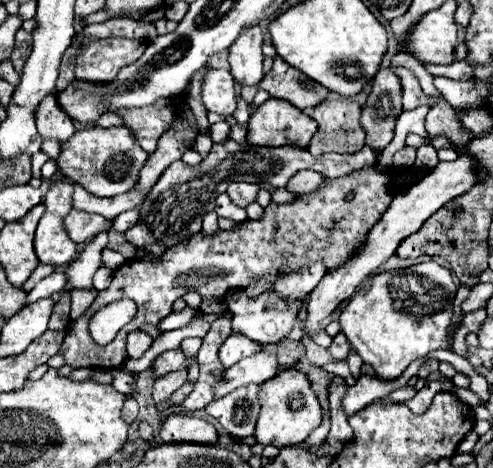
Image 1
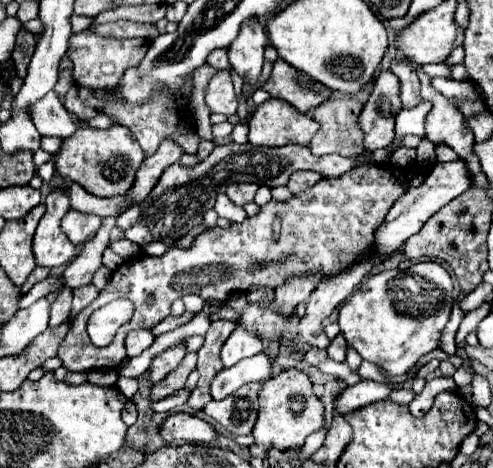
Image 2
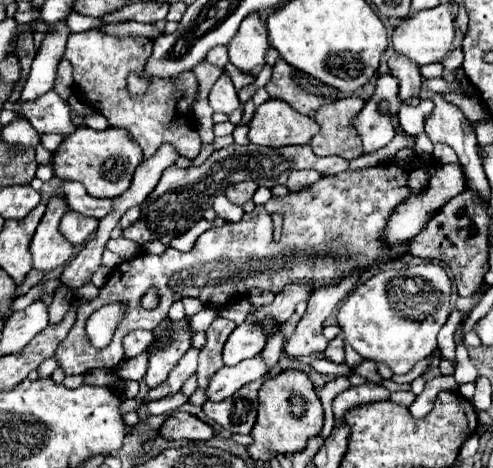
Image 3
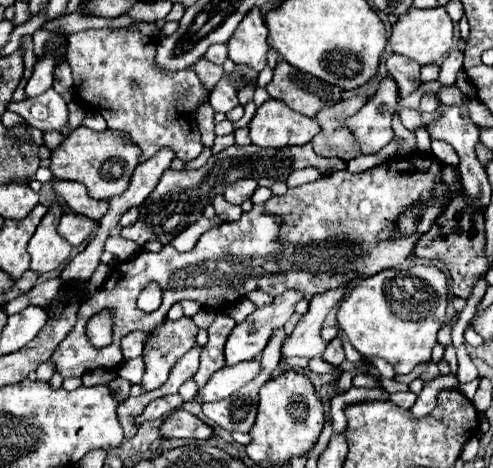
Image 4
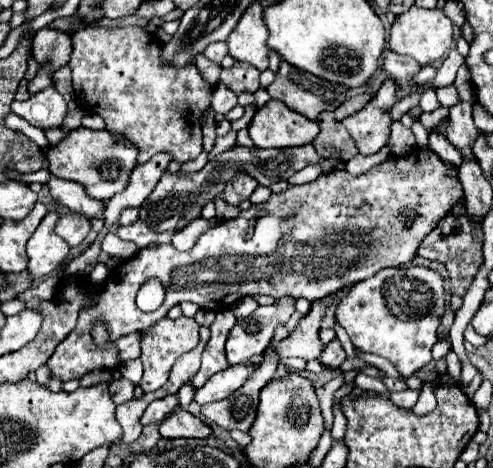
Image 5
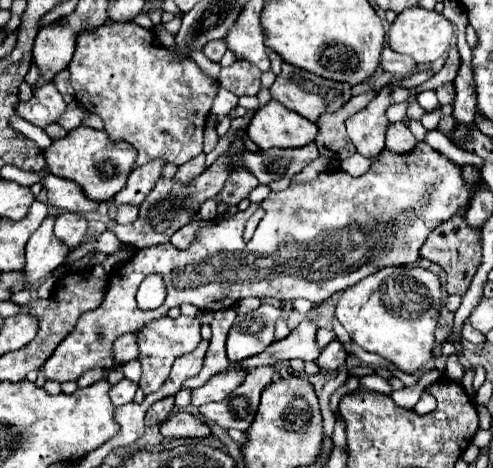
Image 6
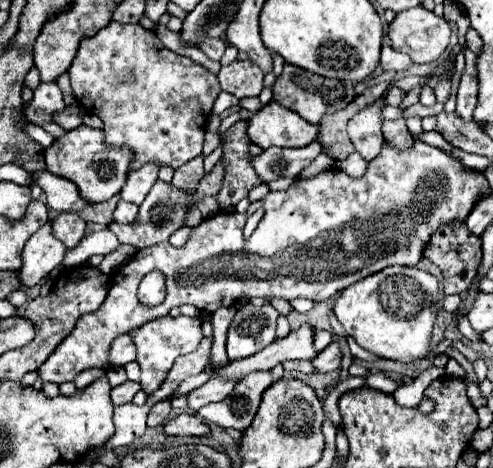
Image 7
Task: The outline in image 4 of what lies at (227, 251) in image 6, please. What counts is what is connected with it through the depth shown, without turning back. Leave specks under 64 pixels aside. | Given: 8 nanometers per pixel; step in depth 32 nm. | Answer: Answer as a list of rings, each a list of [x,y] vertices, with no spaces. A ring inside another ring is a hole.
[[[414,154],[402,160],[392,158],[358,174],[348,170],[326,174],[312,184],[288,190],[284,196],[272,196],[266,204],[244,212],[238,222],[224,222],[222,226],[204,232],[190,252],[178,252],[170,244],[160,252],[138,252],[132,260],[116,264],[98,294],[80,306],[76,328],[72,328],[52,356],[56,370],[68,378],[82,376],[96,368],[118,368],[124,360],[120,340],[132,330],[152,332],[152,328],[166,320],[174,302],[196,300],[202,306],[220,312],[218,308],[234,304],[238,296],[242,298],[252,290],[280,296],[286,288],[296,288],[310,298],[328,288],[338,288],[344,280],[372,276],[384,268],[398,266],[412,254],[416,236],[430,228],[432,220],[436,220],[452,198],[448,196],[440,202],[430,202],[416,234],[392,238],[392,220],[404,210],[404,206],[410,206],[416,200],[430,200],[434,180],[440,176],[440,166],[442,164],[434,156]],[[274,216],[282,216],[280,226],[274,222]],[[152,282],[162,288],[164,300],[158,310],[144,312],[136,306],[136,300]],[[102,308],[114,308],[116,322],[112,344],[98,350],[86,336],[86,322]]]

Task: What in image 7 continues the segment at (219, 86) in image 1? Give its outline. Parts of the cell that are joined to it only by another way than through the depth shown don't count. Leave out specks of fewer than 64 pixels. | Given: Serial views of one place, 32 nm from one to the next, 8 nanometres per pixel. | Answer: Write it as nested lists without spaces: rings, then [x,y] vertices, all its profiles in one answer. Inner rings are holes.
[[[220,92],[220,96],[214,100],[214,108],[212,108],[212,112],[214,114],[218,114],[218,116],[222,116],[222,114],[226,114],[226,112],[230,112],[230,110],[234,110],[238,106],[238,100],[236,100],[236,96],[232,96],[232,94],[228,94],[228,92]]]

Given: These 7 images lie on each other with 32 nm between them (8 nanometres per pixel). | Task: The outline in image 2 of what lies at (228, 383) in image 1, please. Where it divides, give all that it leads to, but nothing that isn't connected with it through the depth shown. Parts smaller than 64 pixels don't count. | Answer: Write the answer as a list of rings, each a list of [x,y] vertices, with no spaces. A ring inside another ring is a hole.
[[[260,352],[218,372],[218,376],[212,382],[212,398],[222,400],[224,396],[230,396],[244,384],[264,382],[272,376],[274,376],[274,360],[268,358],[266,352]]]

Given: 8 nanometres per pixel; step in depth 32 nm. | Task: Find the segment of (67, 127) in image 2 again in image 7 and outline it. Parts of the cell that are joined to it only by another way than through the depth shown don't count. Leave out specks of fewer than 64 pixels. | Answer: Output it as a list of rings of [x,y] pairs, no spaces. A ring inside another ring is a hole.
[[[42,82],[36,90],[34,90],[34,98],[32,102],[22,106],[22,114],[26,116],[26,120],[30,120],[36,126],[44,126],[46,122],[52,122],[54,116],[58,112],[62,112],[66,108],[64,100],[62,100],[62,92],[56,86],[56,82]]]

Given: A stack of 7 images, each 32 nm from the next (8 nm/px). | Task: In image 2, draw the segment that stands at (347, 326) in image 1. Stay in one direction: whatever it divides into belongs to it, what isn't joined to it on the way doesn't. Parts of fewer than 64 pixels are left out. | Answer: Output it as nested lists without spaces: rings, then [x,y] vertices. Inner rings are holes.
[[[420,262],[408,270],[384,270],[370,276],[340,308],[338,324],[346,342],[368,362],[390,376],[402,376],[422,356],[440,346],[442,328],[450,320],[454,282],[438,262]]]

